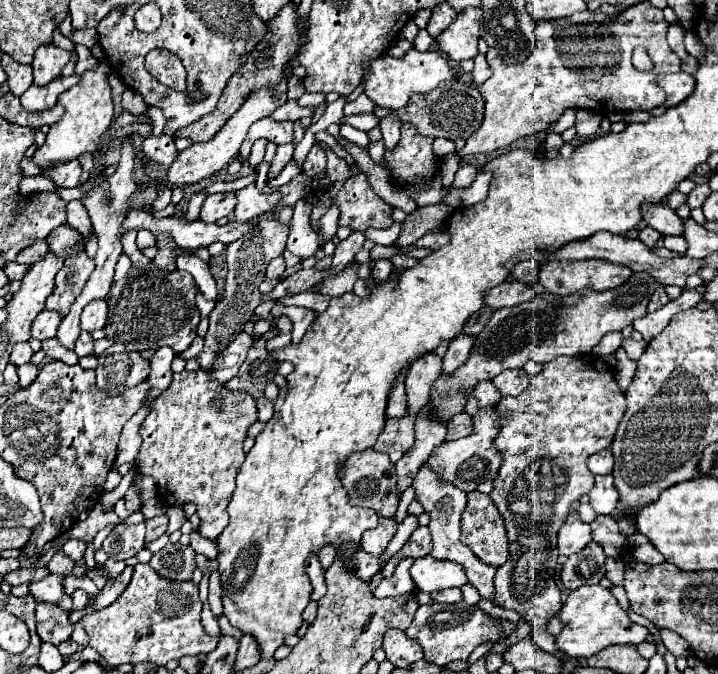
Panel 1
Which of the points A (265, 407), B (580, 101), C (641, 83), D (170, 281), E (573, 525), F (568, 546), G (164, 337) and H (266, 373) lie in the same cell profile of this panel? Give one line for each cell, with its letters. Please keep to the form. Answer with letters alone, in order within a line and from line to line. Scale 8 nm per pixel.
A
B C
D G
E F
H

